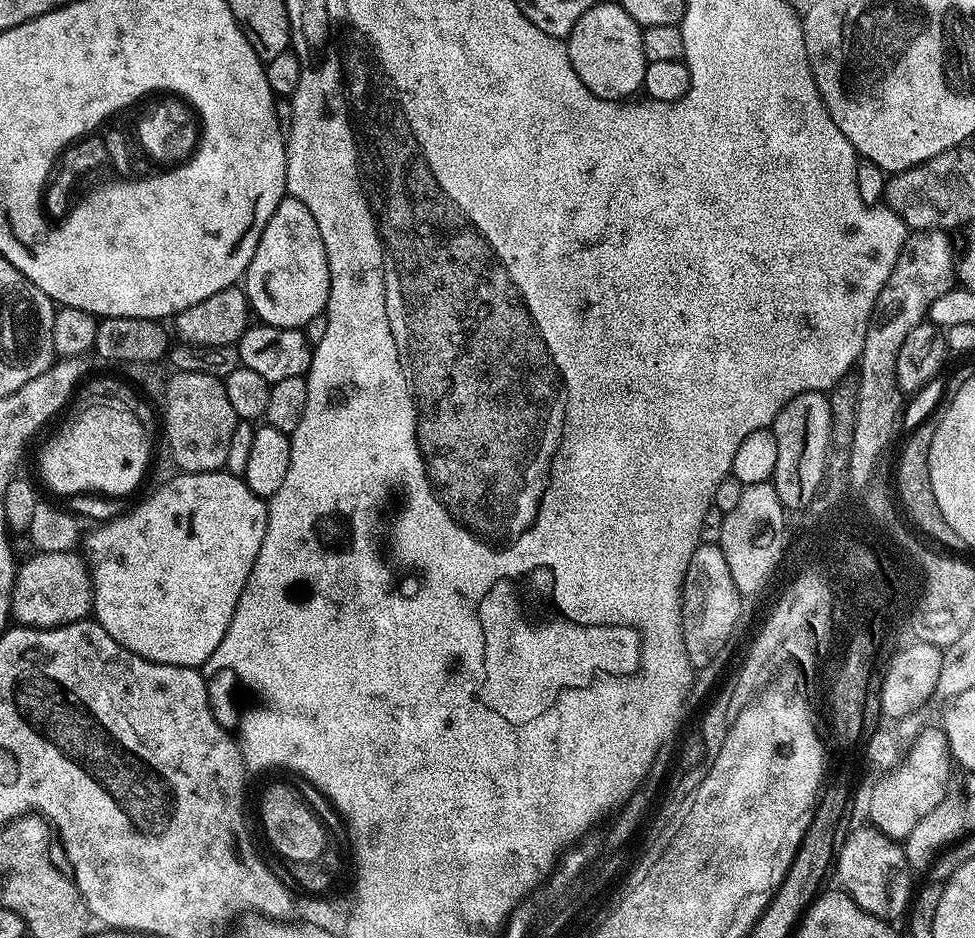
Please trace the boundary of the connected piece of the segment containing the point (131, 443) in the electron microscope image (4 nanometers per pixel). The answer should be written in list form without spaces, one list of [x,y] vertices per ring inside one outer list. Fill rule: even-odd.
[[[93,403],[80,412],[40,452],[40,476],[52,492],[63,498],[80,493],[105,494],[119,498],[146,480],[150,468],[148,436],[134,412],[113,403]]]

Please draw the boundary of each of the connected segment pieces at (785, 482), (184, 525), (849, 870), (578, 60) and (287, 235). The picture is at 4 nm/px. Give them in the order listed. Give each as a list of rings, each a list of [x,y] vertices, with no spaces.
[[[802,390],[776,416],[771,426],[778,442],[778,466],[774,483],[778,498],[785,509],[803,509],[809,505],[818,490],[822,479],[822,466],[825,461],[826,446],[830,437],[829,397],[822,392]]]
[[[227,470],[180,472],[172,481],[153,487],[152,490],[153,492],[133,512],[119,514],[93,527],[96,529],[89,536],[87,533],[83,537],[82,552],[86,557],[88,571],[92,577],[92,612],[96,623],[102,626],[102,630],[106,630],[106,634],[110,634],[110,638],[114,638],[114,642],[118,642],[126,650],[138,654],[151,664],[169,664],[199,669],[207,665],[210,654],[218,650],[218,642],[222,642],[226,634],[226,626],[230,626],[230,618],[234,618],[234,606],[238,606],[238,598],[246,586],[246,578],[250,578],[254,558],[258,558],[258,550],[262,550],[262,538],[266,538],[266,526],[270,522],[270,508],[265,497],[254,494],[254,490],[250,490],[246,481]]]
[[[856,826],[851,831],[853,832],[845,840],[843,837],[838,848],[838,855],[834,860],[834,872],[840,875],[839,887],[847,892],[850,898],[854,898],[854,902],[858,902],[858,906],[862,906],[862,910],[874,914],[879,920],[892,922],[895,921],[895,916],[903,917],[909,911],[910,897],[914,892],[914,887],[912,888],[914,872],[908,866],[908,859],[903,847],[871,826]]]
[[[593,3],[592,7],[586,10],[586,14],[582,14],[582,18],[578,18],[578,22],[574,22],[571,34],[566,37],[570,62],[574,66],[574,74],[578,74],[578,78],[582,78],[586,90],[590,90],[595,96],[603,100],[624,102],[635,97],[637,95],[635,92],[639,93],[643,89],[644,75],[648,65],[648,59],[642,50],[643,37],[640,24],[634,22],[634,18],[630,18],[630,14],[626,14],[626,10],[620,3]]]
[[[285,195],[274,214],[270,214],[270,222],[266,222],[262,238],[258,238],[254,258],[250,258],[250,266],[244,271],[242,287],[255,319],[275,328],[303,329],[310,318],[327,309],[330,270],[326,246],[322,246],[318,222],[314,222],[310,210],[306,210],[298,198]]]

